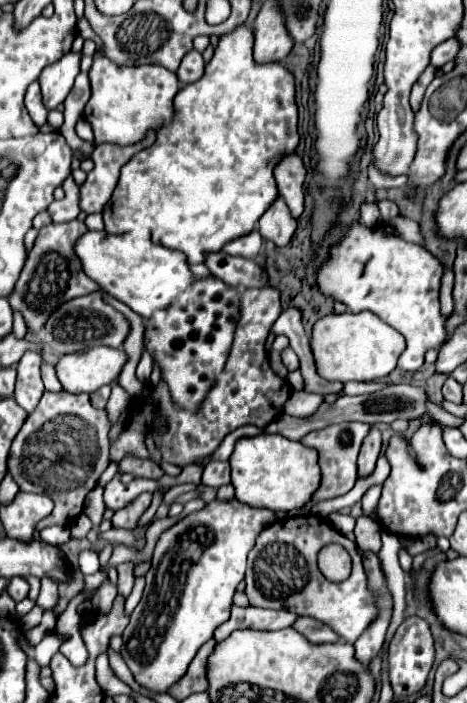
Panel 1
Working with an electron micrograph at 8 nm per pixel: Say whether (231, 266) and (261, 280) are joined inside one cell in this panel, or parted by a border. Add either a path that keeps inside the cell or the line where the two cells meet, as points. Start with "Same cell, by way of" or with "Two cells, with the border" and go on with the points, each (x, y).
Same cell, by way of (236, 275)

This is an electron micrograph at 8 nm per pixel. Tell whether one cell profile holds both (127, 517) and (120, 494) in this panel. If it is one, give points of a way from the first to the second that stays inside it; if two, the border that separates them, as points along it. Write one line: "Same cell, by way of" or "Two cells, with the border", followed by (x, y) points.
Two cells, with the border (115, 511), (122, 509), (125, 505), (128, 505), (131, 501), (133, 501), (133, 499), (136, 499), (141, 493), (144, 493)

